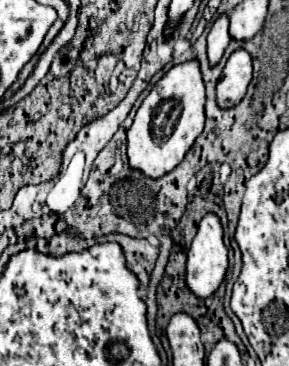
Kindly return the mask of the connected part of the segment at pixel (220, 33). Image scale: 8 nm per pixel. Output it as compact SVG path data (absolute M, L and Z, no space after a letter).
M220 16L214 24L212 30L208 32L208 62L210 66L216 66L230 44L230 34L228 34L228 16Z

